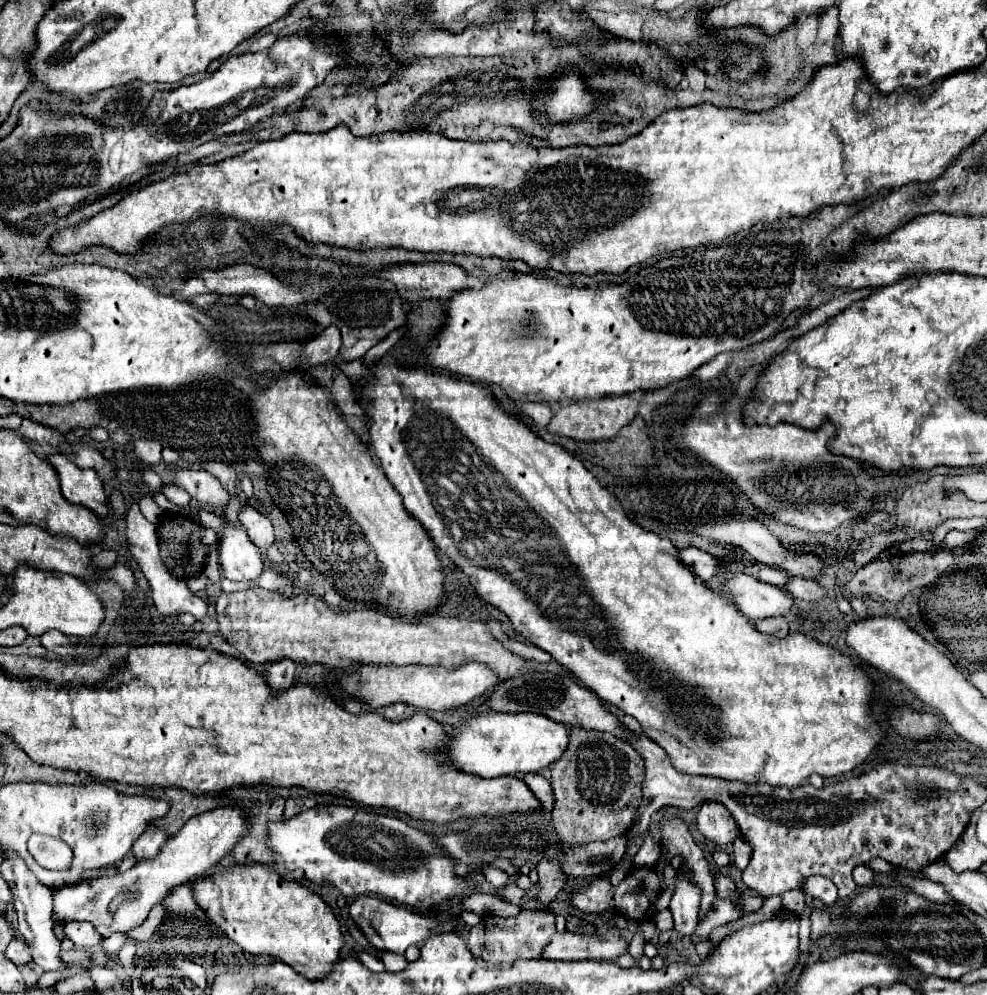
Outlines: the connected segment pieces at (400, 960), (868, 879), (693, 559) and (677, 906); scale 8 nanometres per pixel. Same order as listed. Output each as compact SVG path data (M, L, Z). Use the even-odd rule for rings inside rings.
M384 951L384 953L380 955L380 959L384 961L384 965L386 965L386 971L388 971L388 973L402 971L402 969L408 965L408 961L404 959L404 955L396 955L396 953L390 953L390 951Z
M856 865L856 869L854 869L854 883L858 885L858 887L868 887L868 885L872 885L874 883L874 871L870 869L870 867L866 867L866 865Z
M688 547L688 549L682 549L680 551L680 559L686 567L690 567L690 571L694 575L698 575L702 581L708 581L710 577L716 575L716 567L718 567L718 561L716 557L712 557L710 553L702 551L702 549L694 549L694 547Z
M678 877L676 891L670 901L670 911L674 917L674 929L682 935L692 935L698 925L698 903L700 889L690 881Z

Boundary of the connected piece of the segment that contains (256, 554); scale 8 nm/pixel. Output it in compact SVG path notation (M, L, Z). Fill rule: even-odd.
M218 509L210 511L226 521L222 533L218 535L218 545L220 545L218 559L222 575L230 581L246 581L246 579L252 581L260 577L260 573L264 571L264 563L258 547L250 541L242 523L228 521Z

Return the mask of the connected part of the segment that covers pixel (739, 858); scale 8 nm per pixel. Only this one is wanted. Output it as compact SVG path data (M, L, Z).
M738 837L738 839L734 841L734 849L736 849L736 853L734 853L734 863L736 863L738 869L744 869L744 867L748 865L748 861L750 861L752 847L750 847L742 837Z

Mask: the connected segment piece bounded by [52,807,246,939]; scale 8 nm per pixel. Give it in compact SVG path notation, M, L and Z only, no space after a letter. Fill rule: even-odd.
M218 807L196 815L178 833L168 837L168 841L162 845L160 853L154 859L138 861L132 869L124 873L114 873L98 879L82 879L78 883L54 889L52 919L54 923L88 921L96 927L102 939L110 937L112 933L128 935L132 929L146 921L150 909L158 901L162 901L172 889L192 881L196 875L222 861L236 847L244 831L246 815L238 807ZM120 893L132 893L134 897L122 899L120 903L112 903Z

